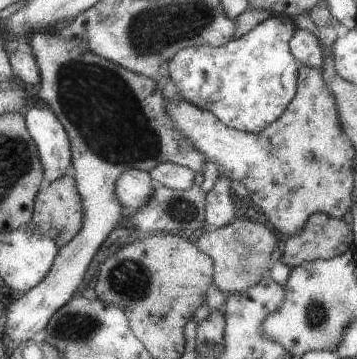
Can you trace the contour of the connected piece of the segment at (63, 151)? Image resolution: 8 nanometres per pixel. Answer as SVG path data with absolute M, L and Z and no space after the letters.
M32 107L25 116L29 132L39 145L44 166L43 185L46 187L55 179L69 173L71 167L69 141L62 124L48 107Z

